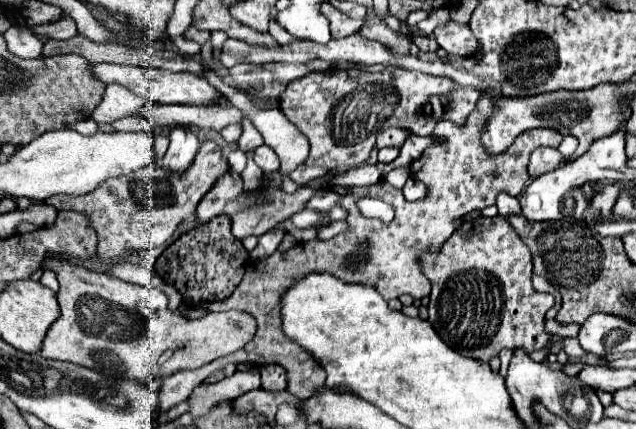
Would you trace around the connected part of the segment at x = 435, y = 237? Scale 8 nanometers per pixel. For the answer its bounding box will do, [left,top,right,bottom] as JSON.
[203,96,563,398]

